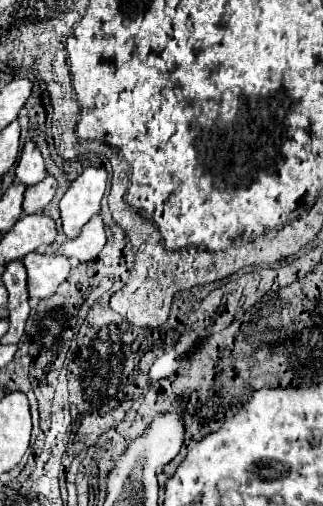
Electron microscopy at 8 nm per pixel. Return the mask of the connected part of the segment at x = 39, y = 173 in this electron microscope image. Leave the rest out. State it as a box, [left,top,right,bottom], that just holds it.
[16,139,46,187]

